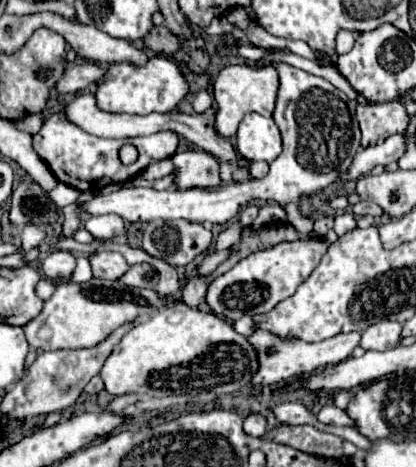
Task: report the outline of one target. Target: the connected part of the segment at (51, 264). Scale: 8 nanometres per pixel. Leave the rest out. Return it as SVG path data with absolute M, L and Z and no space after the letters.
M52 251L44 261L42 261L42 271L48 279L52 281L66 281L74 273L76 259L68 251Z

